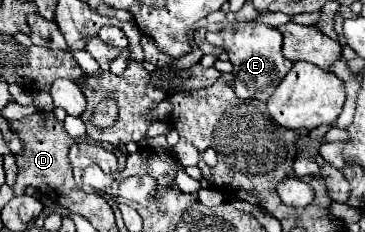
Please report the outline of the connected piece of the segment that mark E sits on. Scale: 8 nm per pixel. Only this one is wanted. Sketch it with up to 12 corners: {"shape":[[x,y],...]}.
{"shape":[[257,19],[207,33],[235,93],[267,101],[293,67],[281,31]]}

